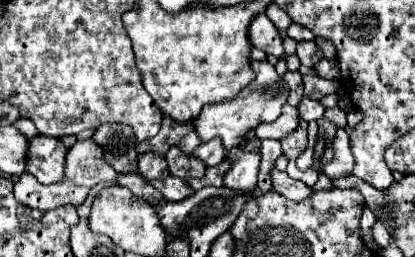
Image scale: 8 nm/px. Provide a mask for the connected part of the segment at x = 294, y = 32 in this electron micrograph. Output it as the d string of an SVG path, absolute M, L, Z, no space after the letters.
M292 23L290 27L288 27L288 31L286 31L292 39L296 39L296 41L302 41L302 39L314 39L314 35L306 29L306 27L300 27L300 23Z

